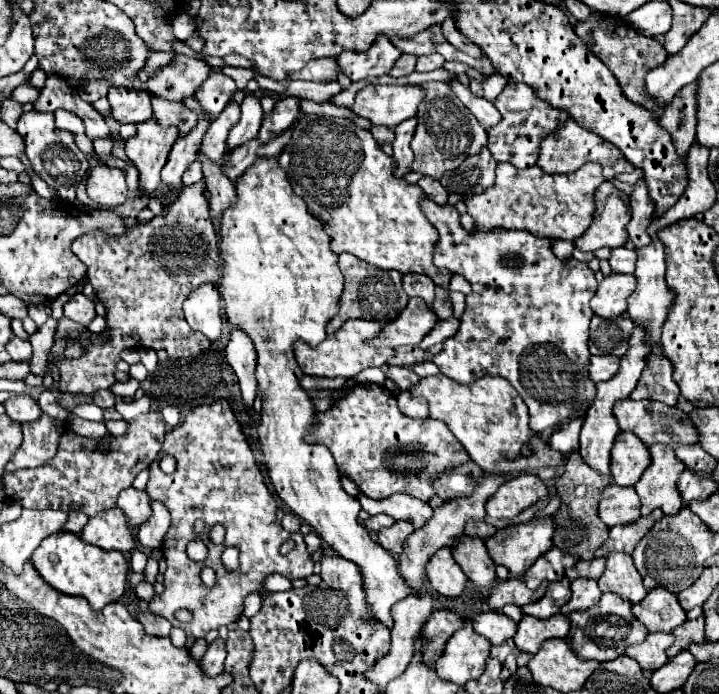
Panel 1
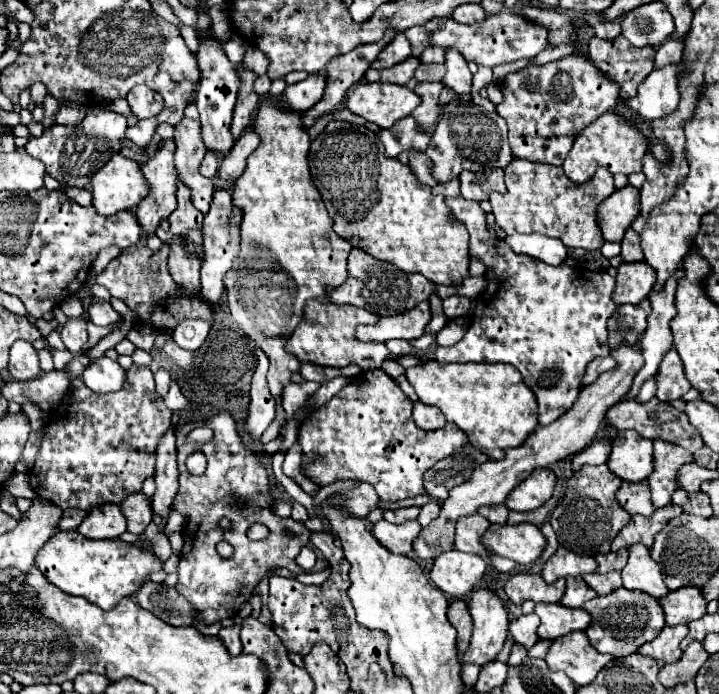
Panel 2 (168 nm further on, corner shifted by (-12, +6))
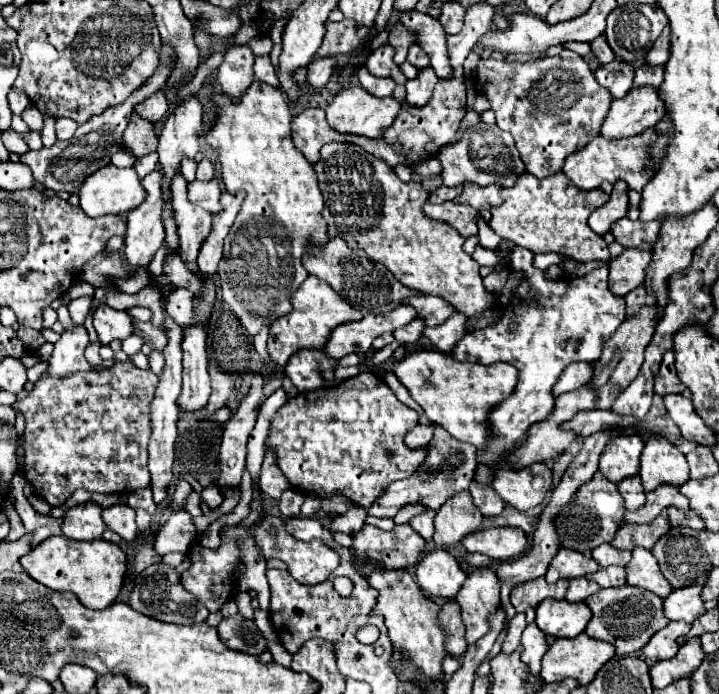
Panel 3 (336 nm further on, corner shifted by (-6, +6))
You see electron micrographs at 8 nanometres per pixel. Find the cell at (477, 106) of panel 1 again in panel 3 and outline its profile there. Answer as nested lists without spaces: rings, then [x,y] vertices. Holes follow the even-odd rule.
[[[410,10],[408,14],[402,14],[400,22],[418,34],[418,46],[430,56],[430,64],[436,70],[438,78],[450,78],[452,68],[448,60],[448,50],[446,50],[446,32],[442,24],[428,14],[422,14],[418,10]]]

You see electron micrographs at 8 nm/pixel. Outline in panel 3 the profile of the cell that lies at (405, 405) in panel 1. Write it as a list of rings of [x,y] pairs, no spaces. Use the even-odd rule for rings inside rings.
[[[416,424],[404,438],[406,446],[410,446],[410,450],[416,450],[418,446],[426,446],[430,442],[434,434],[434,426],[432,424]]]

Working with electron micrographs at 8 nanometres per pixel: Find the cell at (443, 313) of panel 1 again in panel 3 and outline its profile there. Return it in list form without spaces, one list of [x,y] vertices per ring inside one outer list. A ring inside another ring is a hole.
[[[414,296],[414,298],[406,298],[404,304],[414,306],[418,310],[418,318],[422,318],[426,326],[444,324],[454,314],[454,308],[436,296]]]

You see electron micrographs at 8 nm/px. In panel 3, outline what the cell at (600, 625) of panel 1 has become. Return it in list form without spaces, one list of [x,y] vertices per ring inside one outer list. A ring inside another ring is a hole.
[[[628,584],[618,586],[618,588],[598,590],[598,594],[592,594],[590,598],[586,598],[586,604],[592,610],[592,620],[586,626],[586,634],[590,638],[604,640],[616,646],[618,656],[626,656],[630,652],[642,650],[646,642],[670,622],[664,616],[664,606],[662,606],[660,596],[642,588],[636,588],[636,586],[628,586]]]

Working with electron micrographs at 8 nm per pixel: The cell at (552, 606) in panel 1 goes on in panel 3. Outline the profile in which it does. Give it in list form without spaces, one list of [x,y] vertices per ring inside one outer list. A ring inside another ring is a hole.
[[[572,578],[566,600],[568,602],[584,602],[590,594],[594,594],[598,590],[600,590],[600,586],[596,582],[590,582],[588,578]]]

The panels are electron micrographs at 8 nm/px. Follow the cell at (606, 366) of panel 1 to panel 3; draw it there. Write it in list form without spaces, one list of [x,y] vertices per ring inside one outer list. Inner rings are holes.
[[[574,362],[566,366],[566,370],[562,370],[562,378],[558,378],[558,382],[554,384],[554,396],[578,390],[580,386],[588,384],[592,376],[594,376],[594,370],[590,368],[588,362]]]

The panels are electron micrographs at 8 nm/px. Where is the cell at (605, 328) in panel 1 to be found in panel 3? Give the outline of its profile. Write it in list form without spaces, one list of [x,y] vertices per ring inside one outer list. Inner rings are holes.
[[[638,286],[638,290],[632,290],[630,294],[626,294],[626,312],[628,316],[632,316],[634,312],[638,312],[644,304],[654,304],[654,298],[650,298],[650,294],[646,294],[644,286]]]

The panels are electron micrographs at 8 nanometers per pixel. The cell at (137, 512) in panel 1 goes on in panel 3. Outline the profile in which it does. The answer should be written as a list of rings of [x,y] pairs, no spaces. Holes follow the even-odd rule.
[[[114,504],[110,508],[104,508],[102,518],[106,522],[106,528],[116,532],[124,540],[136,540],[140,534],[140,530],[136,526],[136,514],[128,504]],[[118,526],[120,526],[120,530],[118,530]]]

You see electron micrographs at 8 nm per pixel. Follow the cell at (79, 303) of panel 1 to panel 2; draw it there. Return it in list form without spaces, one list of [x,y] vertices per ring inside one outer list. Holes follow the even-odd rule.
[[[94,300],[88,306],[88,316],[96,326],[108,326],[120,320],[120,314],[110,306],[110,302],[104,302],[104,300]]]

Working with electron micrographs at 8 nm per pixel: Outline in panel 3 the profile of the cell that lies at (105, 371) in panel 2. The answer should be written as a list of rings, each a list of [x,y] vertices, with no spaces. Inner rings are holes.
[[[96,340],[96,342],[90,342],[90,344],[86,346],[86,354],[84,354],[86,360],[92,364],[94,370],[102,370],[102,366],[100,366],[100,364],[102,364],[102,358],[98,356],[98,350],[100,350],[100,342]]]

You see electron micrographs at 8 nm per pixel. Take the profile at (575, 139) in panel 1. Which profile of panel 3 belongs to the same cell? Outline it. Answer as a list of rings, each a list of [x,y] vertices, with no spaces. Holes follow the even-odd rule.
[[[646,130],[640,136],[622,138],[622,140],[606,140],[602,136],[596,136],[594,142],[590,142],[590,146],[584,146],[582,150],[566,158],[564,172],[582,190],[600,188],[602,182],[616,184],[618,180],[624,180],[630,190],[640,192],[646,186],[646,182],[652,178],[650,170],[646,170],[646,162],[650,162],[650,158],[646,158],[646,150],[650,148],[650,142],[654,142],[656,136],[658,134],[654,130]]]

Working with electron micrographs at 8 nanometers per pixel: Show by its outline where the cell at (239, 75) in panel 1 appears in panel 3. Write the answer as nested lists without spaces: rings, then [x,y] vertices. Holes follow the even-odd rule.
[[[262,34],[262,36],[252,38],[252,40],[248,42],[248,46],[252,48],[252,52],[254,52],[256,56],[268,56],[274,44],[272,44],[272,40],[270,40],[268,34]]]

